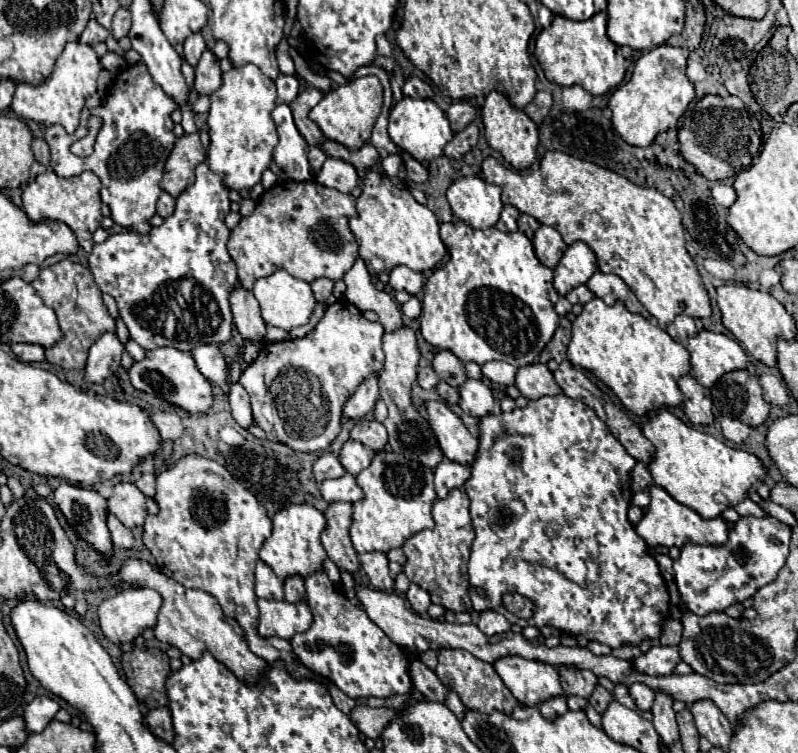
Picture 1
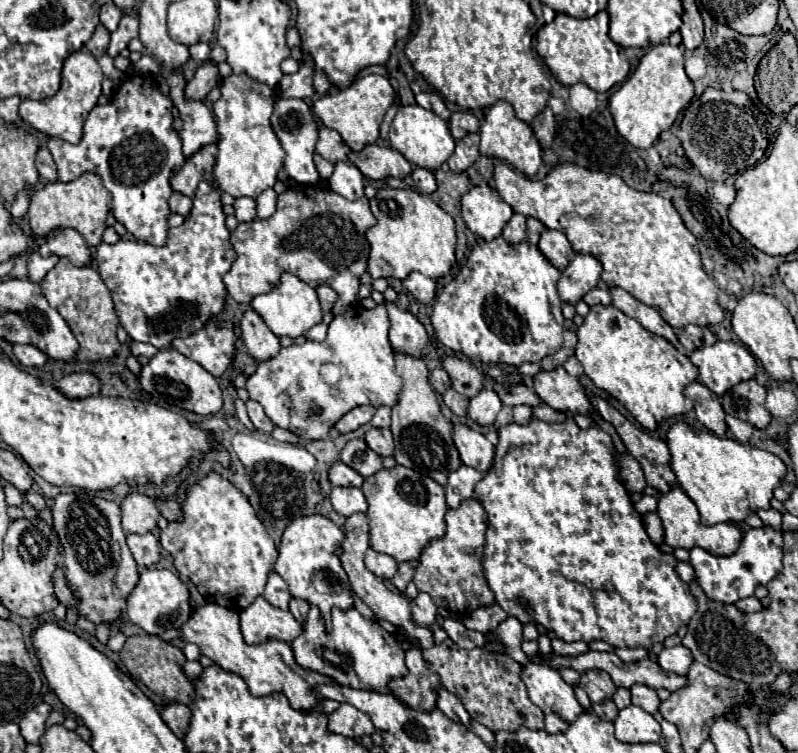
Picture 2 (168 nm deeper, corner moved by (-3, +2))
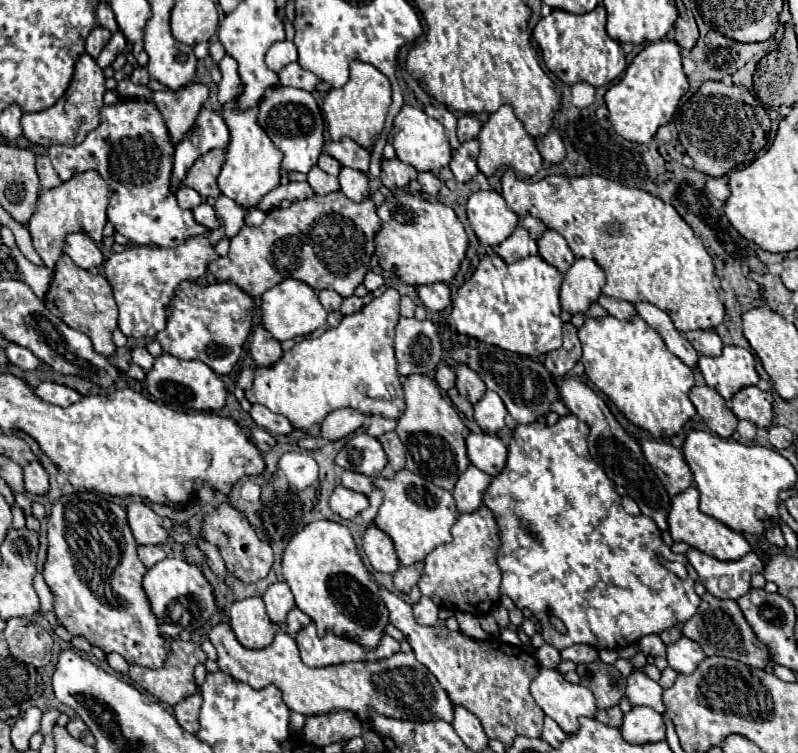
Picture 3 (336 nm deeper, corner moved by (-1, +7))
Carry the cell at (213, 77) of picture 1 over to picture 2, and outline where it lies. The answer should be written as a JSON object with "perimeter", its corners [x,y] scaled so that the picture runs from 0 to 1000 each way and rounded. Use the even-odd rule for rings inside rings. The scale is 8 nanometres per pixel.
{"perimeter":[[[266,80],[256,82],[256,85],[246,93],[243,104],[233,112],[233,120],[231,120],[231,122],[233,122],[233,130],[256,133],[258,125],[276,112],[276,106],[278,106],[278,101],[276,101],[276,96],[273,96],[273,85],[266,82]]]}

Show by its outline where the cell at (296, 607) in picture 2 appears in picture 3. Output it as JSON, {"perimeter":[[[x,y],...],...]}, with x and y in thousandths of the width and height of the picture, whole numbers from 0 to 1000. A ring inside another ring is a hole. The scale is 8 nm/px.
{"perimeter":[[[368,806],[368,809],[361,814],[361,822],[358,822],[358,841],[361,841],[363,846],[371,846],[373,838],[376,838],[378,833],[383,833],[386,827],[388,827],[388,819],[386,819],[383,814],[373,811],[373,806]]]}

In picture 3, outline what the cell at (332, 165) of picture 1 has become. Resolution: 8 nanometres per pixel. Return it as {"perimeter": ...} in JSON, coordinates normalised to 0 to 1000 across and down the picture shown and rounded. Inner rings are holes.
{"perimeter":[[[429,222],[426,227],[426,248],[429,248],[429,256],[451,270],[456,267],[461,259],[464,259],[464,251],[461,251],[461,235],[454,230],[454,227],[446,227],[446,224],[439,224],[439,222]]]}

